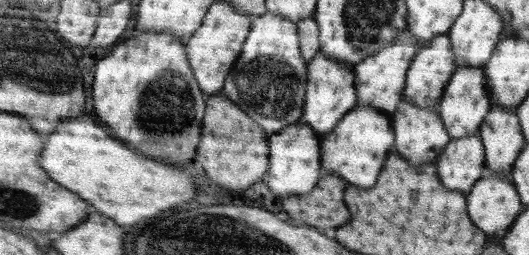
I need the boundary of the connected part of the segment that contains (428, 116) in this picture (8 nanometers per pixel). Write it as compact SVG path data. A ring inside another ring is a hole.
M403 99L392 115L396 131L395 152L405 156L405 160L413 160L413 164L429 164L431 160L437 160L451 142L438 108L420 107Z

